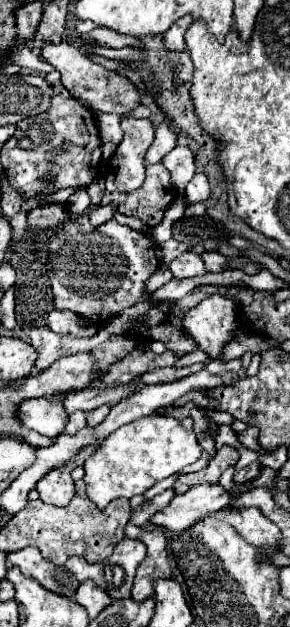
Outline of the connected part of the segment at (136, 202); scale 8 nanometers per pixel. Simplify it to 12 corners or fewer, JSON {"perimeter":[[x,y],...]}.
{"perimeter":[[162,164],[146,168],[144,184],[112,194],[118,212],[148,226],[162,222],[176,192]]}

